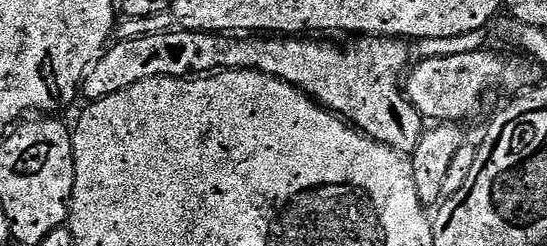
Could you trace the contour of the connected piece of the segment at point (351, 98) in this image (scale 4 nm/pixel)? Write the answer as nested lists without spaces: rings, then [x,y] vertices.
[[[176,31],[118,39],[117,52],[109,60],[129,60],[125,68],[117,68],[117,72],[125,72],[121,84],[130,88],[135,82],[156,76],[183,80],[190,74],[201,78],[222,70],[261,72],[285,80],[292,88],[316,100],[326,112],[341,117],[375,142],[402,154],[418,151],[423,139],[423,117],[409,104],[399,83],[399,77],[411,64],[410,45],[400,39],[357,38],[354,44],[340,48],[337,44],[320,44],[317,38],[258,38],[253,34]]]

